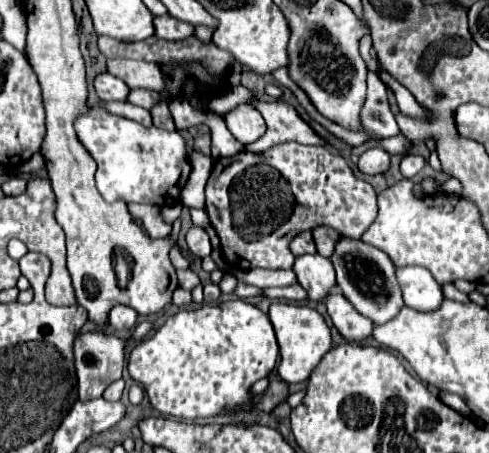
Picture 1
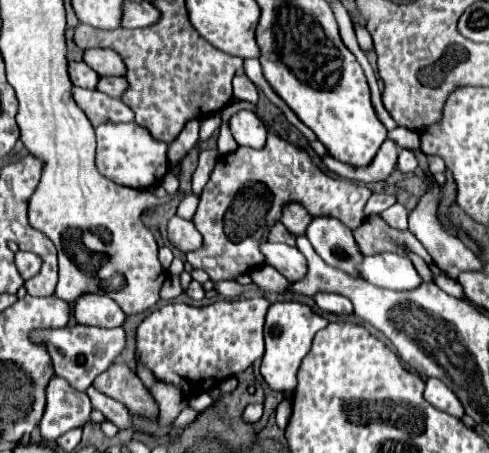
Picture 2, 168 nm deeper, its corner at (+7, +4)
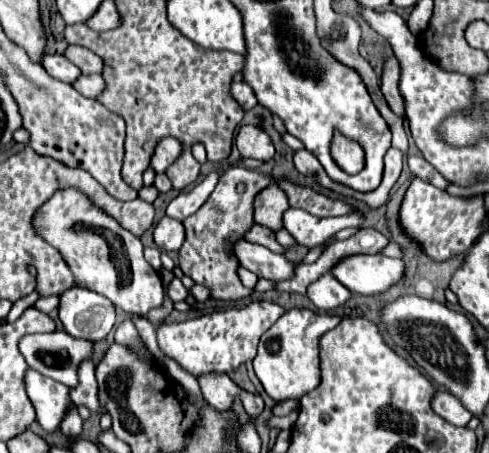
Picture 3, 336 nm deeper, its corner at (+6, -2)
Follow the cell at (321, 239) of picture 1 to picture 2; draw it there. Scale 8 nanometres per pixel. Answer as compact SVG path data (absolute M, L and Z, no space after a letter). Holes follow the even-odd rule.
M294 202L294 206L288 206L288 210L284 210L284 214L282 214L282 224L294 236L306 236L306 228L310 222L312 222L312 216L308 214L308 210L296 202Z

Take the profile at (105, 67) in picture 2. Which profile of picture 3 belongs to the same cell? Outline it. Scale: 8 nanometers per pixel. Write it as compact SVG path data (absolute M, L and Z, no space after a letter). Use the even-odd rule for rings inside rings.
M67 46L67 50L63 52L63 56L73 62L83 74L101 74L101 68L103 68L103 60L93 54L91 50L83 48L83 46Z

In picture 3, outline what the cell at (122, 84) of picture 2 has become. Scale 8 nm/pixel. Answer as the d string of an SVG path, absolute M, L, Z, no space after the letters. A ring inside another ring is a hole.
M81 74L73 84L71 84L79 94L83 94L85 98L97 98L101 94L103 88L103 78L101 74Z

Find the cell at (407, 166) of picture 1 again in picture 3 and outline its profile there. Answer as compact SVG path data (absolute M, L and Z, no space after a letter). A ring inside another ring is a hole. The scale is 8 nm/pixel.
M409 156L409 168L415 176L423 178L423 180L429 180L429 184L441 188L441 190L447 190L447 186L451 184L445 176L441 176L423 156Z

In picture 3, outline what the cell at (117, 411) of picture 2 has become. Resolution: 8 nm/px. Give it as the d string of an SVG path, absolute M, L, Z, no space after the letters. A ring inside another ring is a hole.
M83 360L79 364L77 370L79 376L79 384L75 388L69 390L71 402L75 402L77 406L87 406L93 412L103 412L103 408L99 406L97 400L97 380L95 380L95 364L91 360Z

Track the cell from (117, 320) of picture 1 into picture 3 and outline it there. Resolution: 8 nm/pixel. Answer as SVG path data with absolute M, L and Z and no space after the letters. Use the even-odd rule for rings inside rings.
M69 288L59 294L59 318L71 336L103 340L115 326L115 308L93 290Z

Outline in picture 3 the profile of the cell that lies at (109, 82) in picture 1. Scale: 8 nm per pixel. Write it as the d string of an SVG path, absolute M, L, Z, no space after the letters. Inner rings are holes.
M43 54L41 58L41 66L57 80L61 82L73 82L81 72L75 64L71 64L69 60L65 60L65 56L59 56L59 54Z

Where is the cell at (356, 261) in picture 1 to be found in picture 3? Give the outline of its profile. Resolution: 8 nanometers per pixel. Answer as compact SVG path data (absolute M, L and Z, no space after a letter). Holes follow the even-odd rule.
M289 208L283 214L283 228L303 246L315 248L329 240L343 228L357 228L364 220L361 214L347 214L341 218L317 218L305 210Z

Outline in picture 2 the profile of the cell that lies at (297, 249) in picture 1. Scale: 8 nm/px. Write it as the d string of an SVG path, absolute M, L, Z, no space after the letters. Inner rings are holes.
M276 222L276 226L272 226L270 234L268 234L270 242L282 242L288 246L296 246L296 236L288 232L286 226L282 226L282 222Z

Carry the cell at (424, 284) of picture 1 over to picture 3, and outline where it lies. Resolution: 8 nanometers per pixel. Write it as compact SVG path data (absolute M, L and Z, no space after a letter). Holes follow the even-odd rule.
M353 254L341 258L331 274L353 294L377 294L395 286L403 276L403 262L381 254Z

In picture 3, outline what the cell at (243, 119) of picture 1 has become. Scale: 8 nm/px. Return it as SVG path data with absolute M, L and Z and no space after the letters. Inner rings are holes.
M241 126L235 144L243 158L257 158L267 162L275 156L275 146L271 138L257 126Z

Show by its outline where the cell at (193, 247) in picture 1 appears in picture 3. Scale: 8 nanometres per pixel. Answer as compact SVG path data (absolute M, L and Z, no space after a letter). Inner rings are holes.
M169 216L161 218L161 222L155 226L155 232L153 232L153 240L155 240L157 248L161 248L165 252L171 252L171 250L177 252L183 244L183 238L185 238L183 224Z

